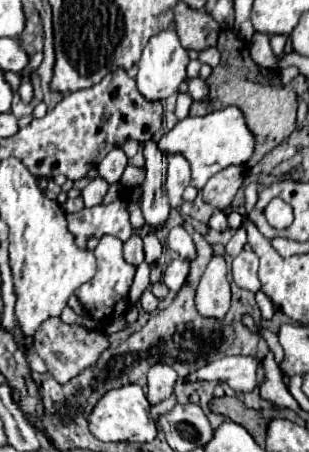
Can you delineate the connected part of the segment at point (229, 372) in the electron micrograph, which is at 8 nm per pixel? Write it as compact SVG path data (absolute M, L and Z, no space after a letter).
M229 356L221 358L217 362L211 362L209 366L203 366L201 370L193 372L189 380L213 380L213 382L225 382L235 392L253 392L257 382L257 368L263 364L263 358L253 356Z

